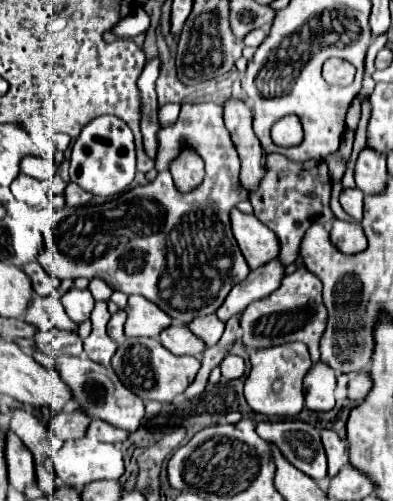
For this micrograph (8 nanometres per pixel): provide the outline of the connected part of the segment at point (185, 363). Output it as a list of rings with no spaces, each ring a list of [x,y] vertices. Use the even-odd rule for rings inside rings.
[[[126,338],[124,342],[120,342],[116,354],[112,356],[112,368],[120,382],[142,400],[172,402],[194,382],[200,360],[194,356],[176,356],[164,350],[158,338]]]

